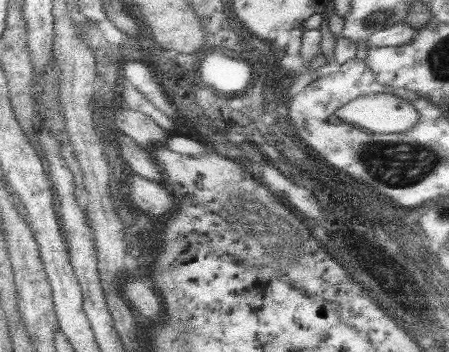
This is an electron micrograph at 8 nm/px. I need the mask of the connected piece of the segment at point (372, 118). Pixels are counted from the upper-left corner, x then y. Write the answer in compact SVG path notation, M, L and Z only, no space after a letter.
M385 93L357 95L338 108L335 115L342 122L377 134L405 132L418 120L413 106Z

